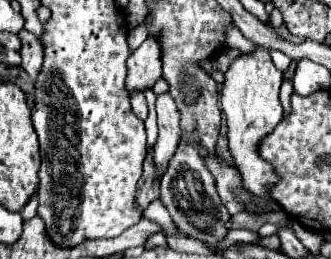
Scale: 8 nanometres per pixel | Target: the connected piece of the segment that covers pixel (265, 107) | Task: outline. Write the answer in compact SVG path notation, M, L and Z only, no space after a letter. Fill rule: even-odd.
M258 47L252 55L240 55L230 65L230 69L226 73L222 95L220 95L222 111L228 119L228 151L234 161L234 167L240 173L242 187L250 195L262 197L266 203L266 205L260 205L260 203L244 205L244 211L256 213L256 215L270 213L270 211L272 213L282 211L282 207L270 195L270 189L280 181L280 177L276 177L276 171L272 169L272 165L268 161L264 161L256 149L256 147L260 147L260 141L266 135L270 135L274 131L274 127L282 121L282 105L278 99L280 85L282 85L282 71L278 71L274 67L268 51Z

